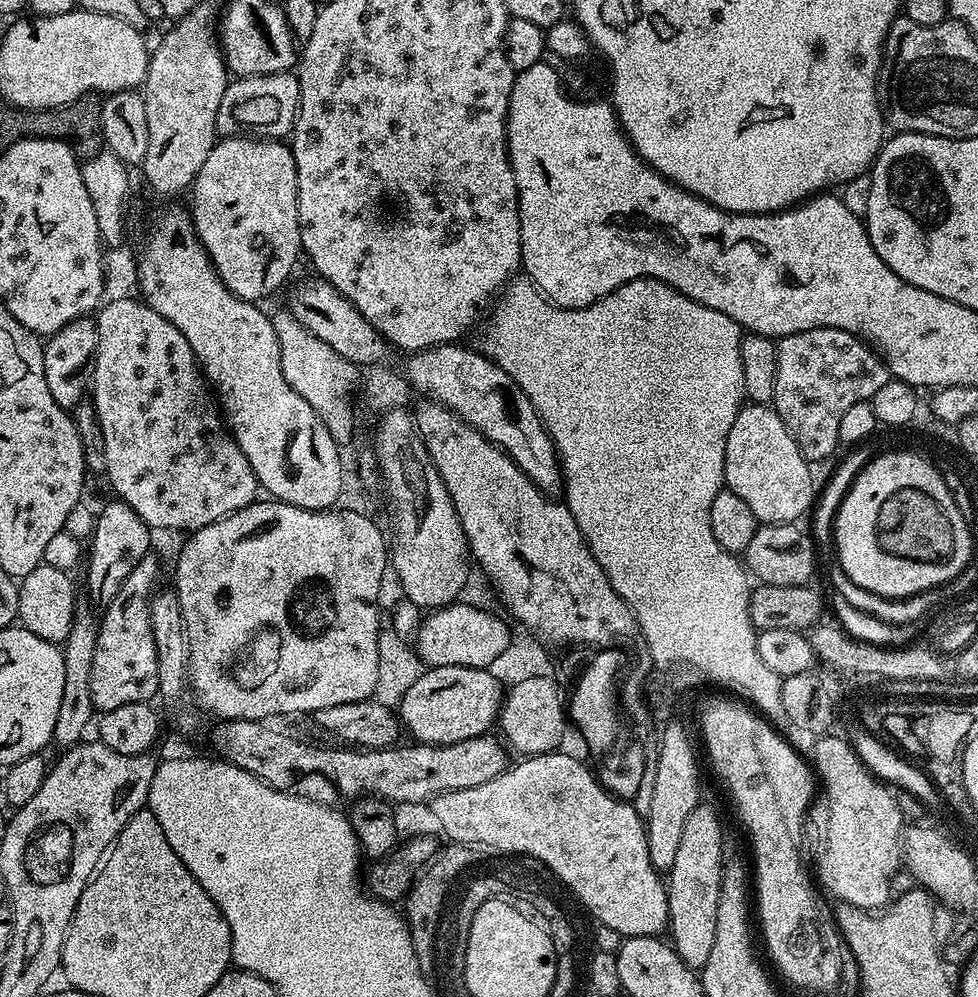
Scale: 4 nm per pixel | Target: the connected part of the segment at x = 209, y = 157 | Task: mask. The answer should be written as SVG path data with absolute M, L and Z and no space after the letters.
M251 134L226 136L206 154L202 170L192 183L190 215L196 237L212 259L221 282L238 298L264 302L288 280L296 255L301 255L300 223L298 222L298 170L294 166L291 147L280 138L257 138Z

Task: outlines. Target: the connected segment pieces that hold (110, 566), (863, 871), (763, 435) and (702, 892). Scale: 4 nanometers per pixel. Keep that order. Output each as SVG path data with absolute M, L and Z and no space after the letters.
M112 498L104 509L99 509L96 525L86 548L89 596L87 599L93 605L107 606L114 598L114 594L118 594L118 586L126 582L130 570L134 570L134 566L138 566L138 562L149 555L151 535L153 536L153 533L148 524L142 522L142 518L138 518L138 514L134 514L134 510L130 510L130 506L123 504L119 498Z
M821 735L817 739L820 741L812 748L812 756L810 755L819 787L820 784L824 787L820 797L818 792L811 801L812 809L808 812L809 818L812 819L812 832L816 835L814 876L819 887L833 901L865 910L880 910L894 896L892 879L895 878L896 871L901 871L902 868L902 837L906 832L906 823L904 824L904 816L900 813L899 802L892 797L893 789L873 775L843 735L832 735Z
M745 403L726 438L724 483L727 491L738 494L760 524L791 524L811 509L812 472L809 461L800 453L796 440L786 430L776 409L767 404Z
M701 802L686 818L686 830L682 830L682 839L678 846L678 854L672 867L666 872L666 887L669 900L669 922L667 931L672 932L670 943L682 962L693 970L703 969L704 963L710 958L710 949L714 947L714 930L718 926L718 898L720 883L726 871L724 860L724 828L720 825L720 816L708 805Z

